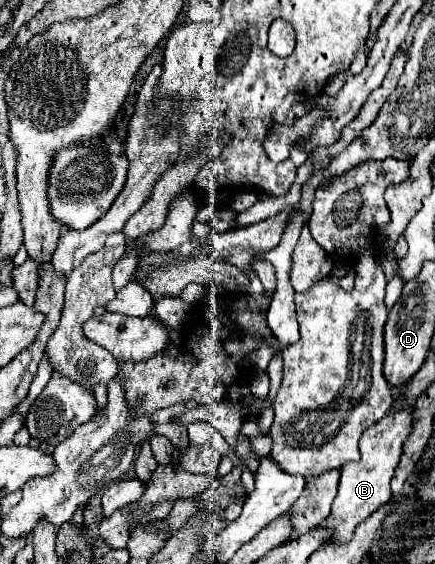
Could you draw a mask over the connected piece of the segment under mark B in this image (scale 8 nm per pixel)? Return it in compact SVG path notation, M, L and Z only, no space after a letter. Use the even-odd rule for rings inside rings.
M401 409L397 413L387 413L377 425L369 427L361 437L361 461L359 463L345 463L341 481L339 481L339 493L331 505L331 515L319 523L319 527L325 527L331 533L329 541L333 543L347 543L355 527L365 521L369 515L373 515L377 509L387 505L391 501L391 487L389 481L395 473L395 467L401 457L401 445L409 433L409 417L413 413L411 409Z

